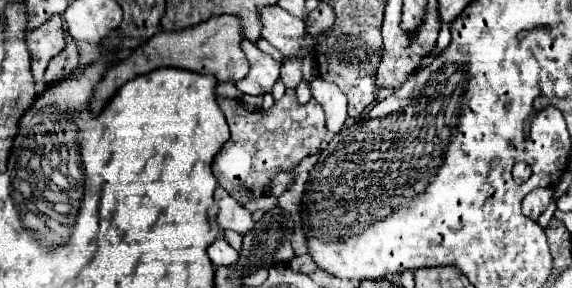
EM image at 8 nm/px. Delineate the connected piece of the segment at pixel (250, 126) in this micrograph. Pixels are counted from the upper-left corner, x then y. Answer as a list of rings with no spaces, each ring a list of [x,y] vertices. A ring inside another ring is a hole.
[[[287,89],[281,101],[275,101],[271,109],[247,111],[241,101],[217,97],[223,109],[231,137],[229,143],[221,147],[213,161],[213,173],[223,189],[233,195],[239,203],[259,199],[269,193],[271,181],[281,171],[293,171],[301,159],[321,151],[321,141],[325,137],[325,113],[323,107],[311,99],[309,103],[299,103],[295,89]]]

